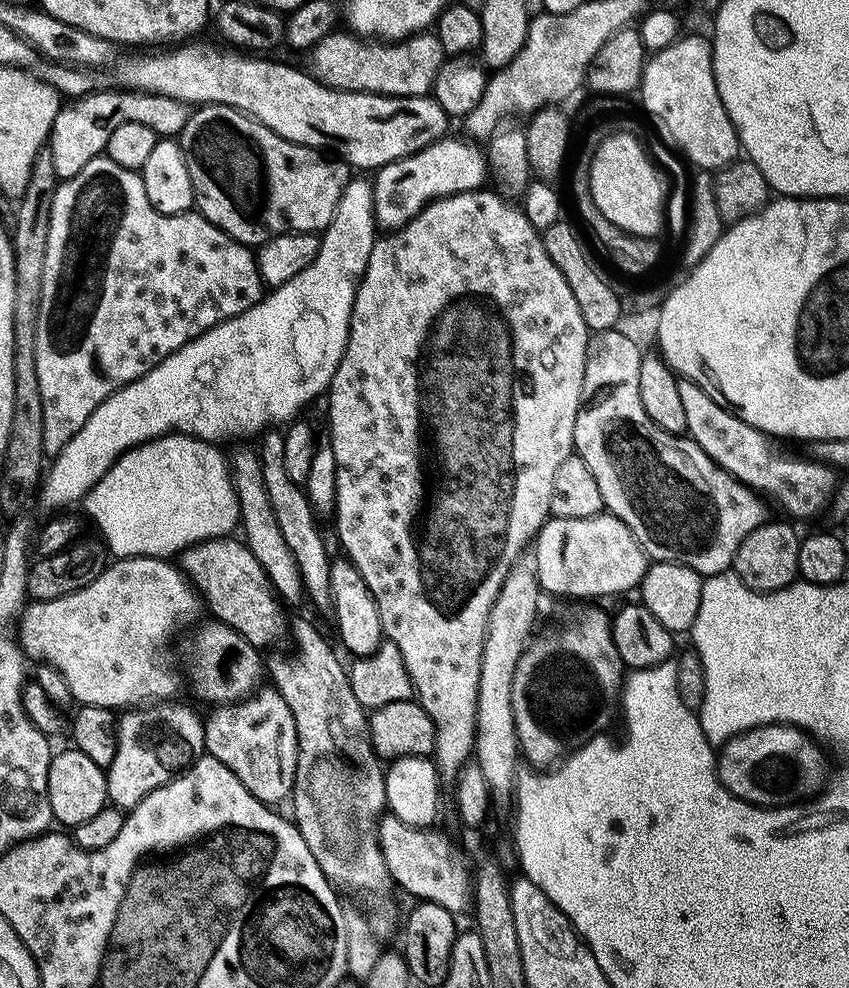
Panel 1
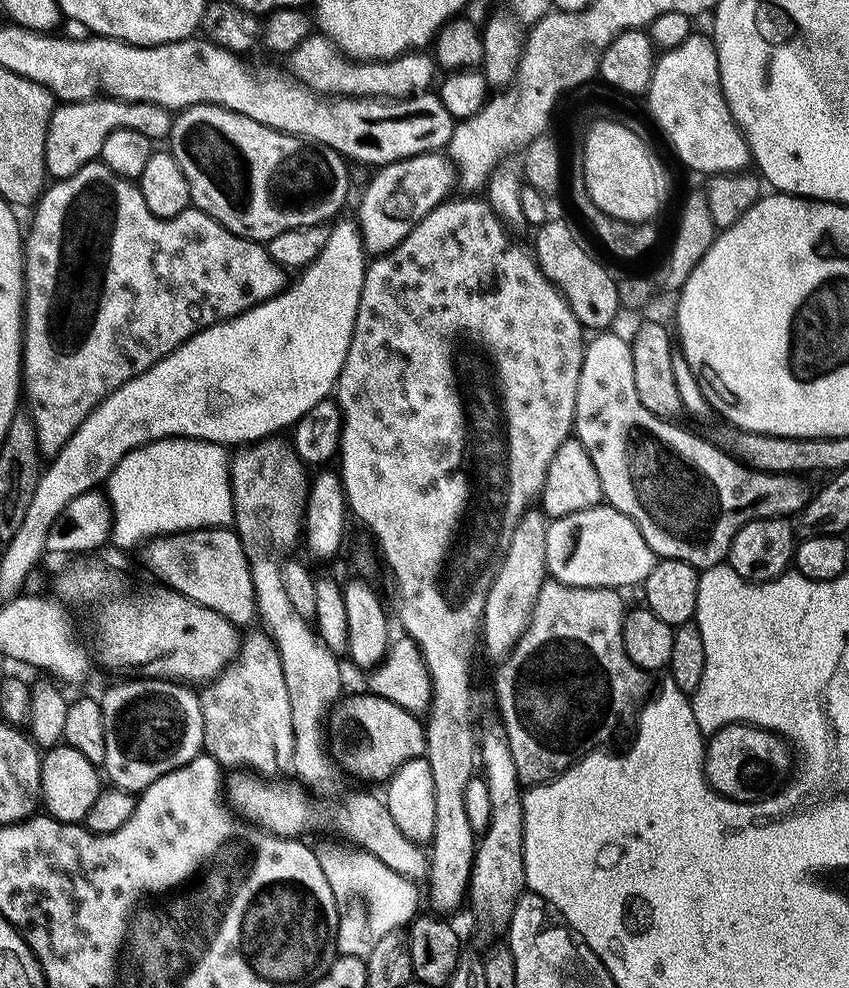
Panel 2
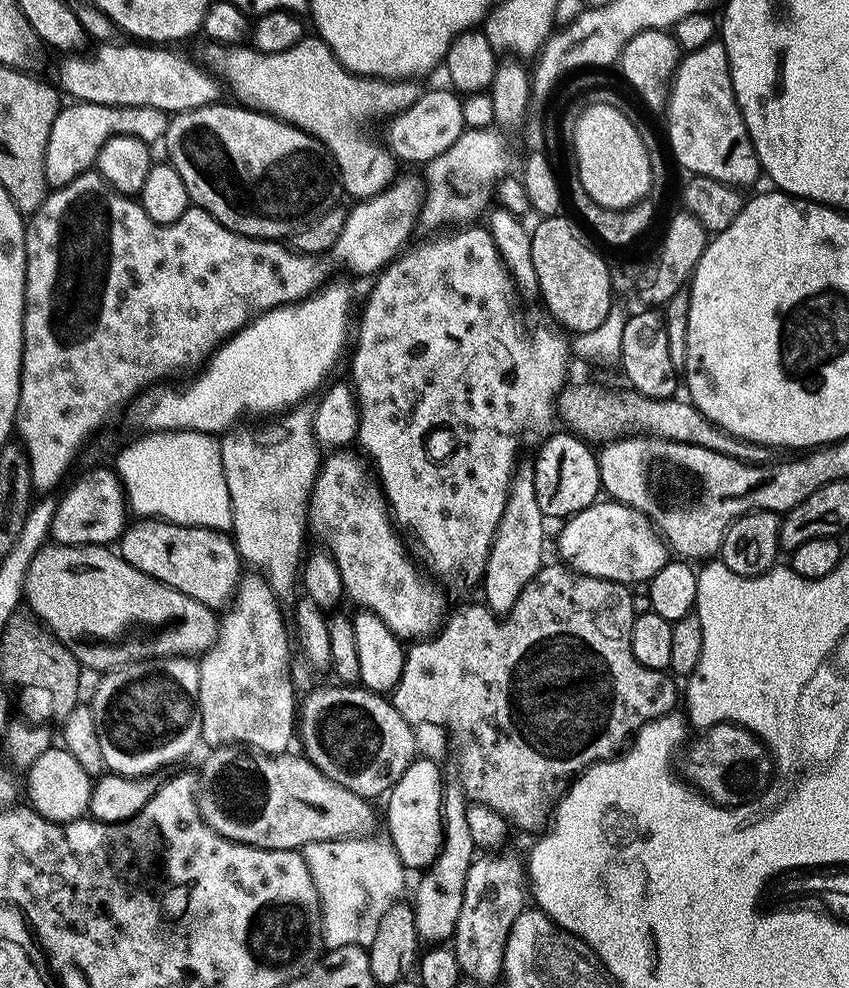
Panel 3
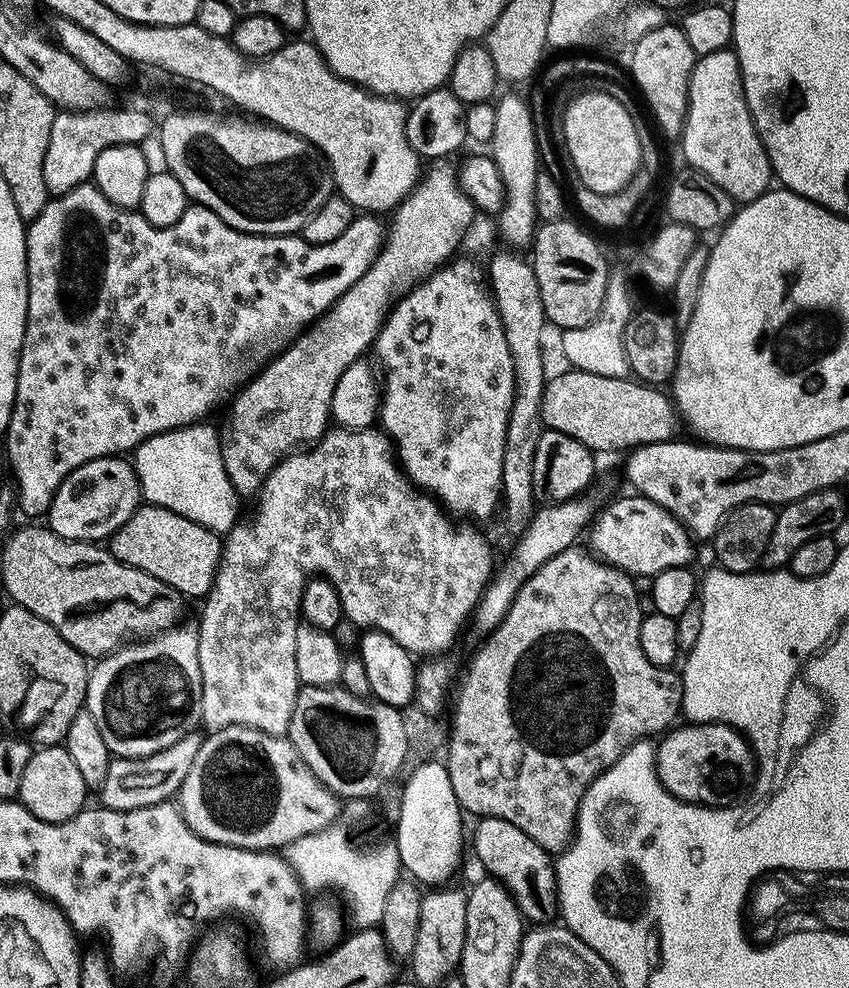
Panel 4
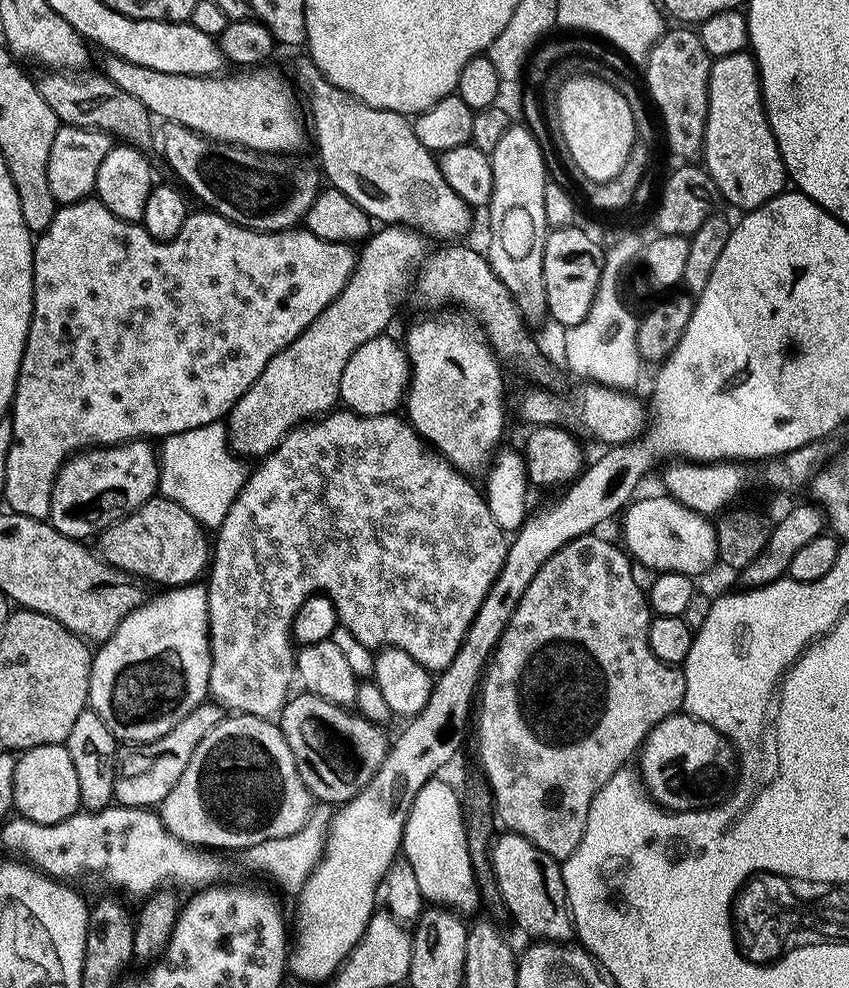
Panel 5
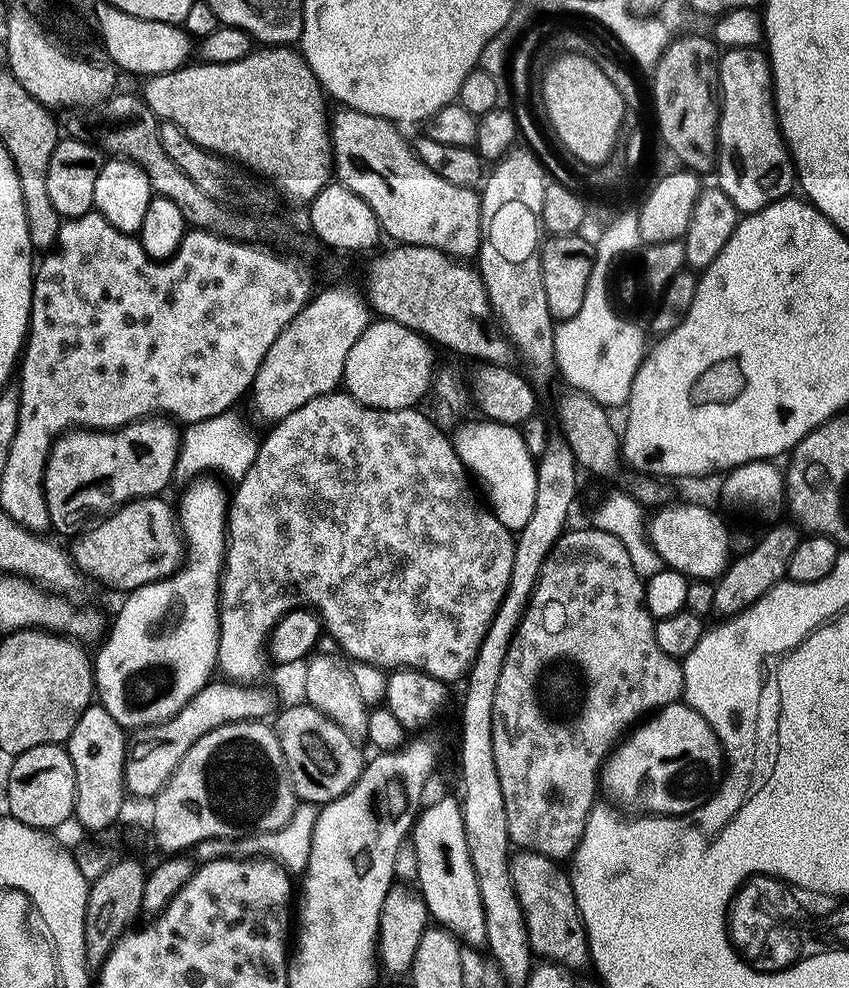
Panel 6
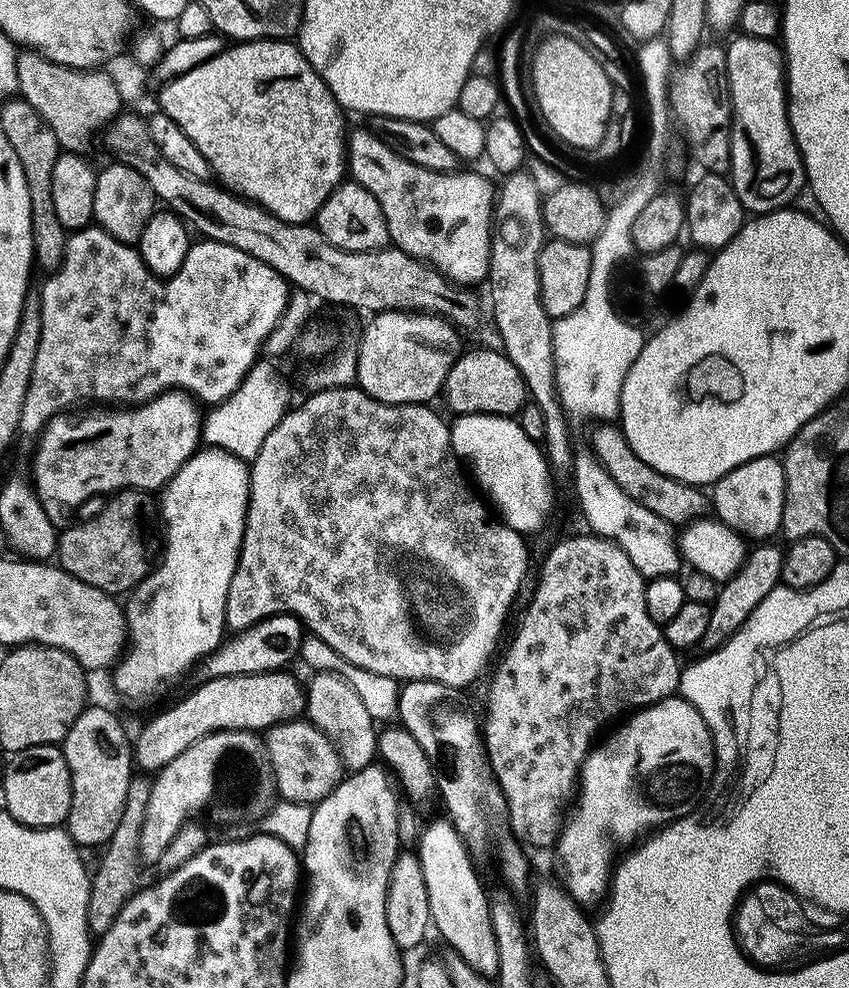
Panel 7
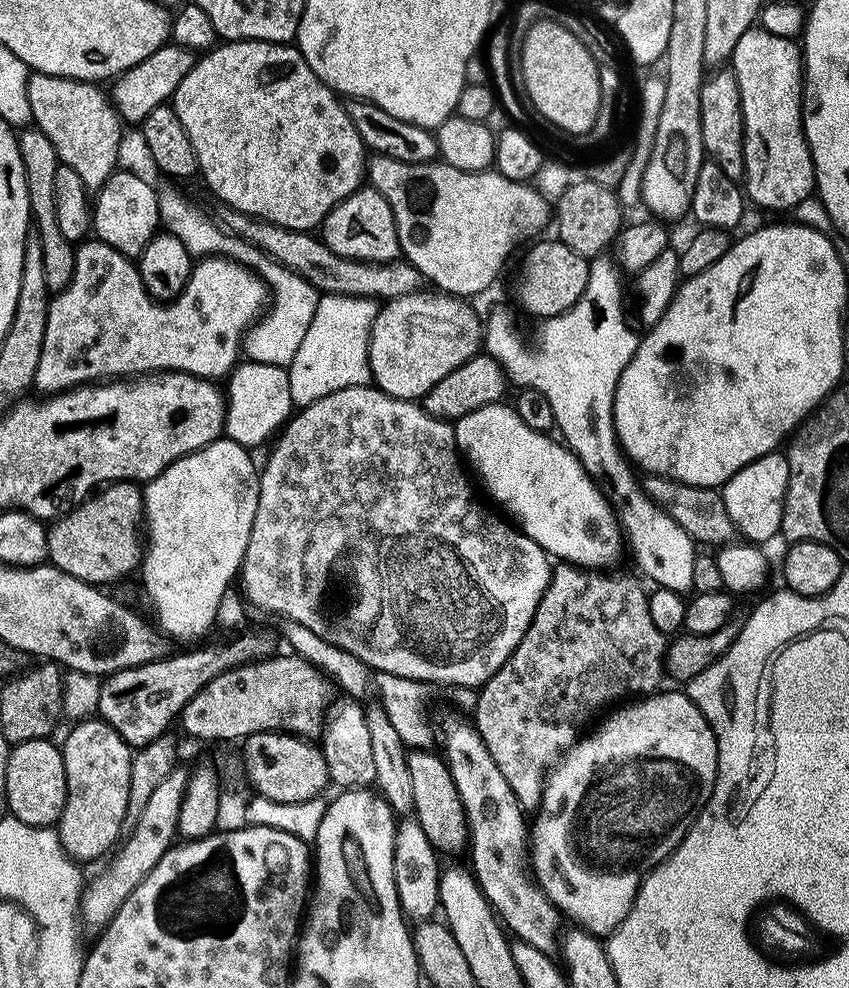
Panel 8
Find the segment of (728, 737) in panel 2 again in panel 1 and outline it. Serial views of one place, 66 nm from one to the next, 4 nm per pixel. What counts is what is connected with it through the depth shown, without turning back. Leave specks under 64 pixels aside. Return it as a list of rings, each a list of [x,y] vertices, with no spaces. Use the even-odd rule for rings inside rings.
[[[762,724],[722,745],[716,770],[724,788],[748,804],[792,806],[815,797],[829,783],[828,760],[823,750],[801,728],[793,728],[790,724]]]

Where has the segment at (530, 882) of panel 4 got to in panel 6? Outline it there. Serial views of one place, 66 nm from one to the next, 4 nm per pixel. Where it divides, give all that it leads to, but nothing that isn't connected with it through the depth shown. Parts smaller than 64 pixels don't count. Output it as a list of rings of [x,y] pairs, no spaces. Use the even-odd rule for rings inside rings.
[[[517,851],[510,860],[510,874],[528,931],[528,945],[541,961],[580,970],[589,963],[588,935],[576,905],[576,895],[567,871],[559,863],[537,852]]]

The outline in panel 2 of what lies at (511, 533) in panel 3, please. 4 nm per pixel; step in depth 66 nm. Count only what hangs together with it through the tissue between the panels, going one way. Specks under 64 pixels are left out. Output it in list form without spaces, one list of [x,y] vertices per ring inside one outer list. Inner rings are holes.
[[[536,508],[525,512],[508,543],[504,557],[497,565],[494,582],[486,596],[484,616],[481,620],[482,644],[494,662],[504,660],[512,652],[518,638],[528,628],[533,606],[537,602],[538,591],[548,578],[546,566],[547,519]]]

